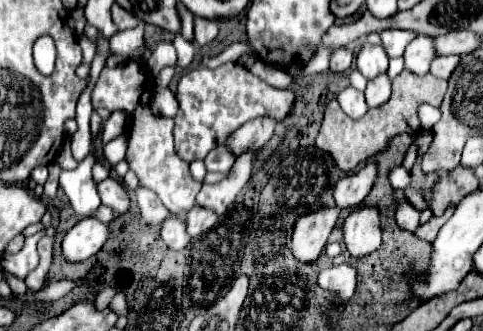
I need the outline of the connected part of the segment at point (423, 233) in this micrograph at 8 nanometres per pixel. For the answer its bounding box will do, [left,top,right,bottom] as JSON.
[416,205,456,241]

